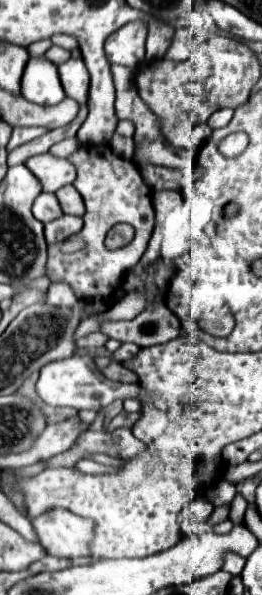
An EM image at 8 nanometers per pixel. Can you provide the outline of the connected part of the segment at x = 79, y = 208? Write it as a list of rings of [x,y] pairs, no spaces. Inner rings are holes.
[[[73,185],[61,187],[55,195],[57,195],[57,199],[59,199],[59,205],[61,205],[63,213],[69,213],[69,215],[83,215],[83,213],[85,213],[83,197],[75,191]]]

